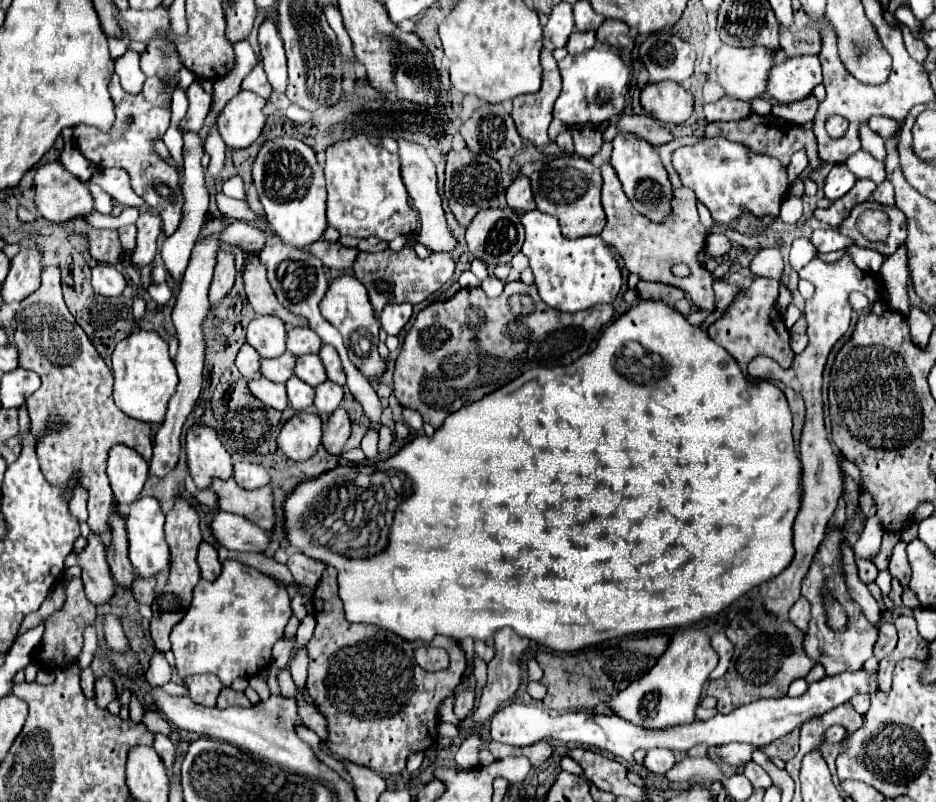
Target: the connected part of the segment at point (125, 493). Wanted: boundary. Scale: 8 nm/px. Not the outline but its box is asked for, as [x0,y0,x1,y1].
[108,445,148,505]

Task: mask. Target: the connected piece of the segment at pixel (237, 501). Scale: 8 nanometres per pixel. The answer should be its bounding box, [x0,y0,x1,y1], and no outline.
[210,477,274,529]

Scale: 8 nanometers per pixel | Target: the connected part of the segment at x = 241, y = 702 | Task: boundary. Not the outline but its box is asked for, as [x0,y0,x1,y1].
[218,687,250,709]

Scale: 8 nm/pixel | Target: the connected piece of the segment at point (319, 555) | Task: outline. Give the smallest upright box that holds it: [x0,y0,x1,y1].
[284,301,802,651]

